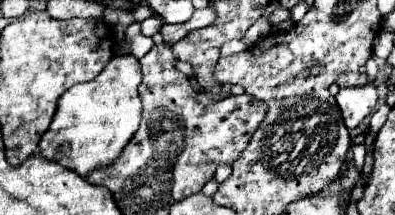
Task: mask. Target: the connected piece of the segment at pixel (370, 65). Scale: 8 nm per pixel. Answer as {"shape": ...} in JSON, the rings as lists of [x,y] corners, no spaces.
{"shape":[[[370,57],[366,61],[366,75],[368,75],[368,83],[362,87],[344,87],[338,91],[336,101],[338,107],[342,111],[344,123],[348,129],[354,129],[360,125],[360,121],[374,111],[376,103],[378,103],[378,91],[374,85],[378,73],[378,65],[376,61]]]}

